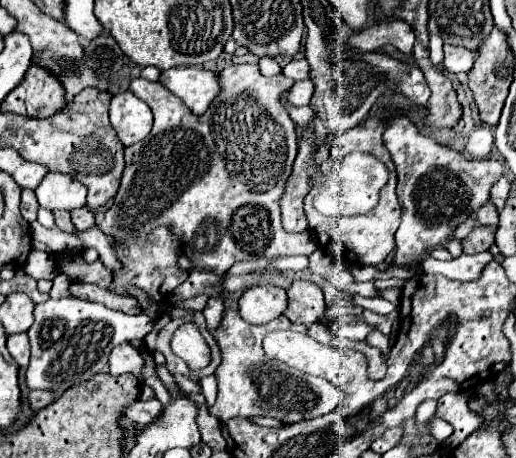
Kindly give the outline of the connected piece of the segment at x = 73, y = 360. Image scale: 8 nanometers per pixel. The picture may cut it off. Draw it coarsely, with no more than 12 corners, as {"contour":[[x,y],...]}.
{"contour":[[77,297],[35,305],[29,389],[67,391],[155,319]]}

